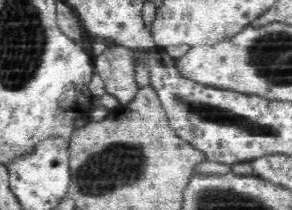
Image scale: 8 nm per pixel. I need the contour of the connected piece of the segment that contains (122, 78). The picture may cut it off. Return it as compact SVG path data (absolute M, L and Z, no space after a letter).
M110 45L94 57L94 68L104 83L105 93L113 95L122 106L137 95L134 51L130 48Z

